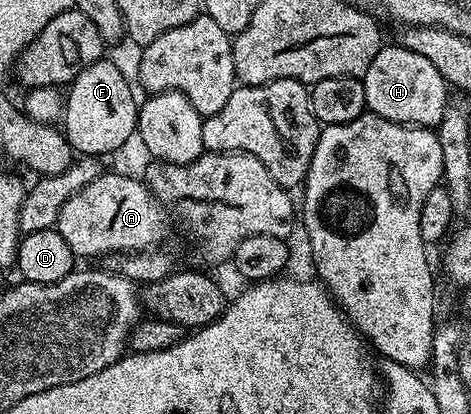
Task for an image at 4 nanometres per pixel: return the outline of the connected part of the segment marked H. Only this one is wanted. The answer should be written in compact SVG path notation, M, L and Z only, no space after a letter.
M402 46L380 48L377 58L369 62L369 70L361 79L365 86L367 112L389 122L435 130L449 106L449 86L445 78L437 74L437 66L421 58L421 54L413 54L413 50Z

